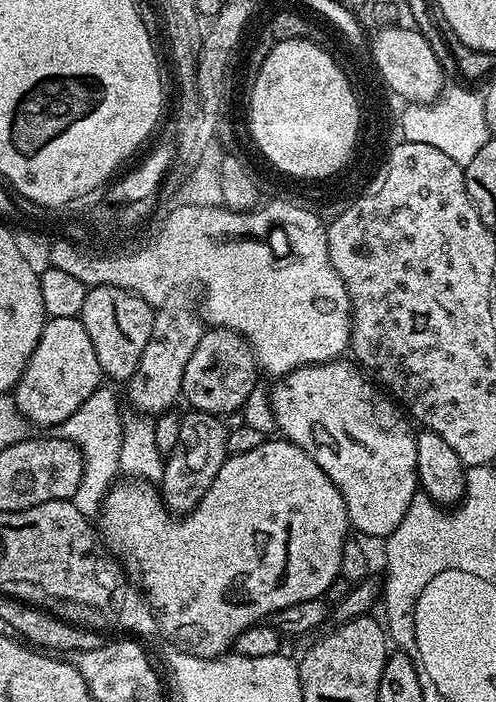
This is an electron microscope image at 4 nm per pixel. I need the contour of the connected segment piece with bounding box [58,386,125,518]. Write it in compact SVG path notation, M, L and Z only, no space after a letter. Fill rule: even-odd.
M107 386L97 390L70 419L59 425L59 435L73 442L79 441L78 447L84 456L82 507L85 516L89 518L95 517L99 513L104 502L104 495L108 493L109 488L117 479L116 474L118 475L121 471L119 448L123 442L124 425L122 419L120 420L120 404L116 401L115 394ZM103 412L104 420L100 417Z

